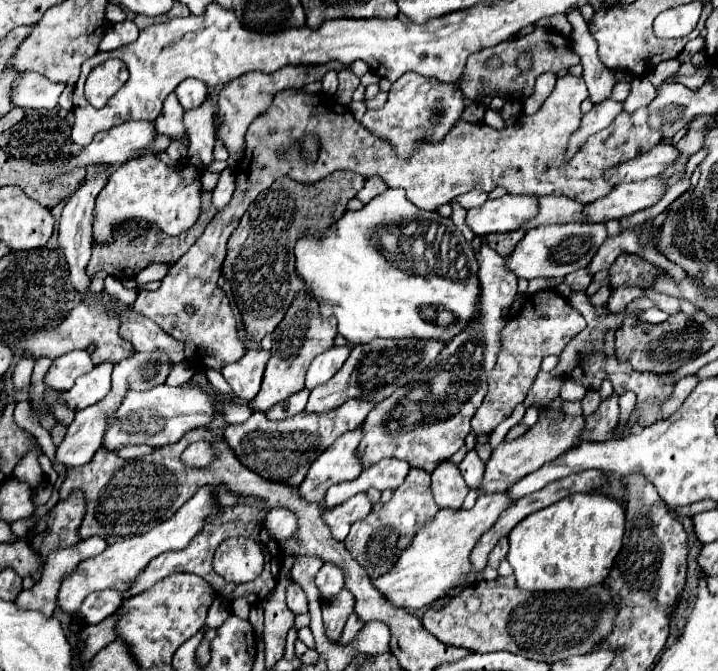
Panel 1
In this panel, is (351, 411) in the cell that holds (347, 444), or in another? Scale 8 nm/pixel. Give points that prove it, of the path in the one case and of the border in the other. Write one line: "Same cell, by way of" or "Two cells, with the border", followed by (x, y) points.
Two cells, with the border (322, 455), (323, 451), (326, 451), (327, 447), (330, 447), (335, 442), (335, 439), (346, 434), (347, 431), (355, 430), (364, 424)

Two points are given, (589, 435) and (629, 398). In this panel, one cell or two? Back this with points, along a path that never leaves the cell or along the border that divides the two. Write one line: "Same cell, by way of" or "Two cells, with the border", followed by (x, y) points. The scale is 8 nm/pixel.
Two cells, with the border (619, 427), (618, 422), (620, 419), (620, 396)

